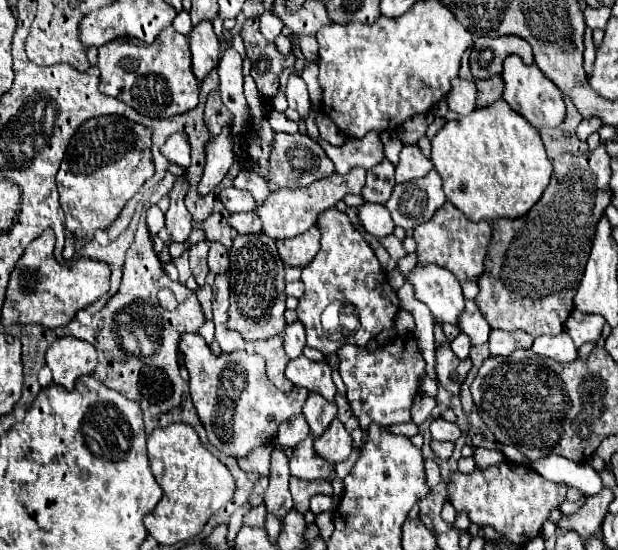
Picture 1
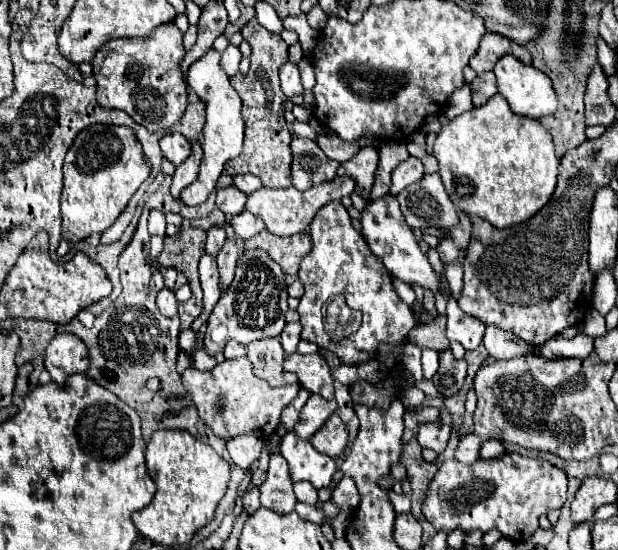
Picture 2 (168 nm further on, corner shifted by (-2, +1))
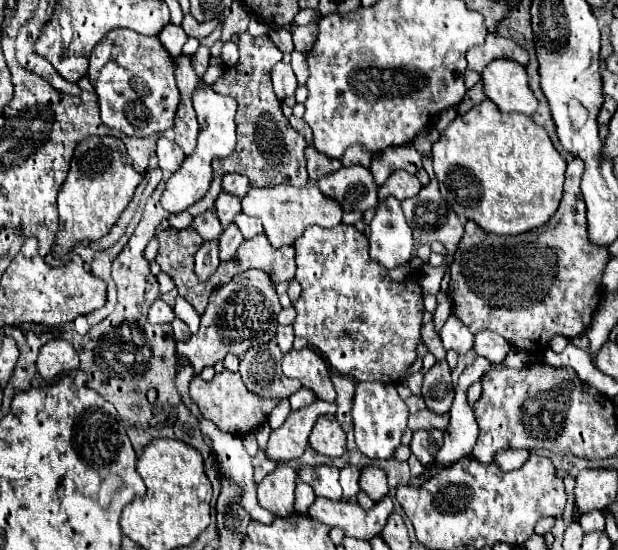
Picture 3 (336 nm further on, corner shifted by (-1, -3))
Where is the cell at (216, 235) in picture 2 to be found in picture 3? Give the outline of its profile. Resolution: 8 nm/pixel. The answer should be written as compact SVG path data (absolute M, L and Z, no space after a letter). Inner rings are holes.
M202 213L202 215L194 217L192 227L200 233L200 237L204 241L218 241L218 237L222 233L222 225L220 225L216 213Z

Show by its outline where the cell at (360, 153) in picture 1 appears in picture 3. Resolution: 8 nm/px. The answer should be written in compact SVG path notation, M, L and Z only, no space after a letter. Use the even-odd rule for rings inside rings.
M364 165L342 167L318 181L324 195L336 199L344 211L366 211L378 205L378 185Z

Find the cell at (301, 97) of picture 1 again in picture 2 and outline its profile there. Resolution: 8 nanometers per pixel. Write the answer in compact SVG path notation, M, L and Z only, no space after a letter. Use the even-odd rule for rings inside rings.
M287 61L287 65L281 65L279 69L279 81L281 81L281 89L283 93L291 99L293 95L301 95L303 93L303 85L299 79L299 69L295 63Z

